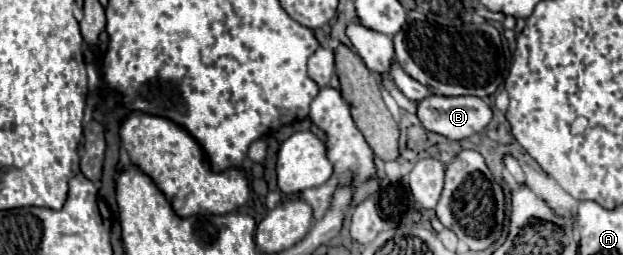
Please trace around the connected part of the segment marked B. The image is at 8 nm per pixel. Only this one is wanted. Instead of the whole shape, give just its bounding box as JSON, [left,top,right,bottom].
[418,94,492,140]

